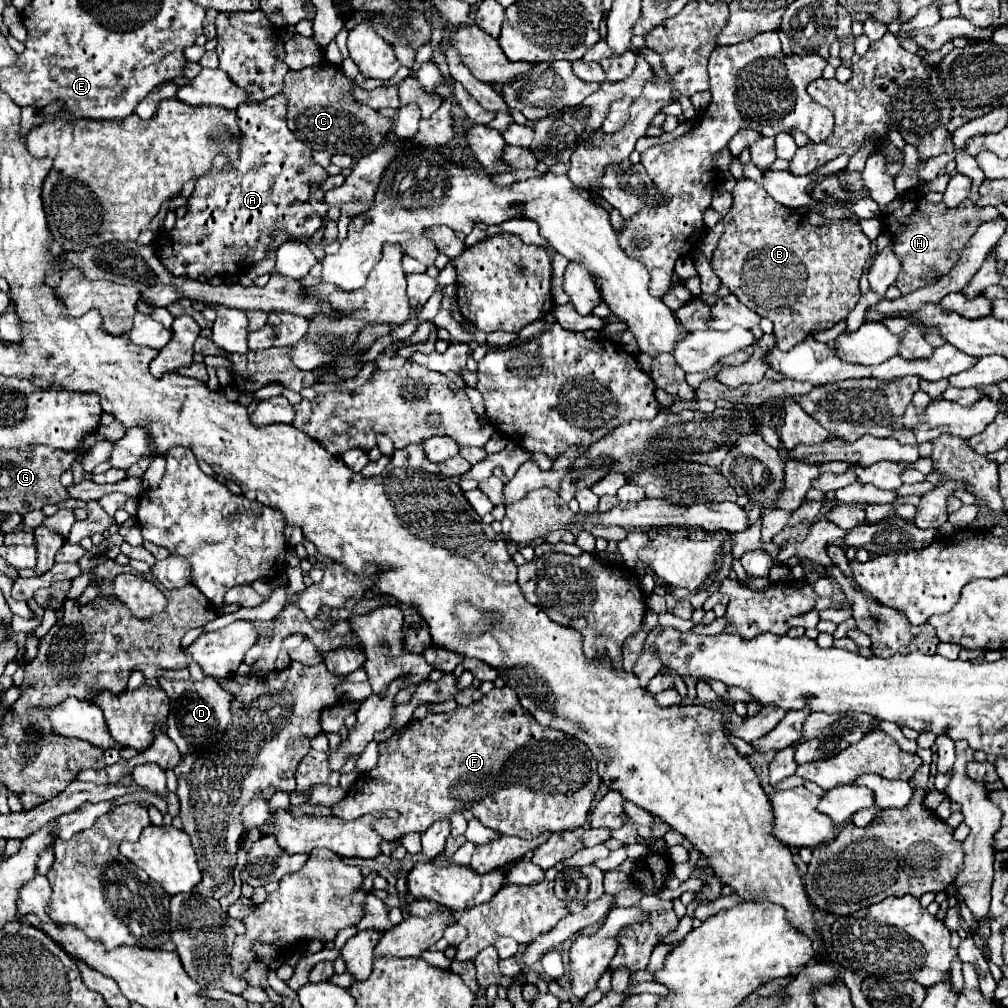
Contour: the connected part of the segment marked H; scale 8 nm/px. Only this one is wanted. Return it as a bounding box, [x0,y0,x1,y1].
[881,189,991,295]

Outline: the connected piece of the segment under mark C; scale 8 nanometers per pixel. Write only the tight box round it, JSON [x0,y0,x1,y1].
[283,61,393,159]

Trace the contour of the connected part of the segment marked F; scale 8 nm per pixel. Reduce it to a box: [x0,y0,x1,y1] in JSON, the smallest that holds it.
[333,685,601,841]

